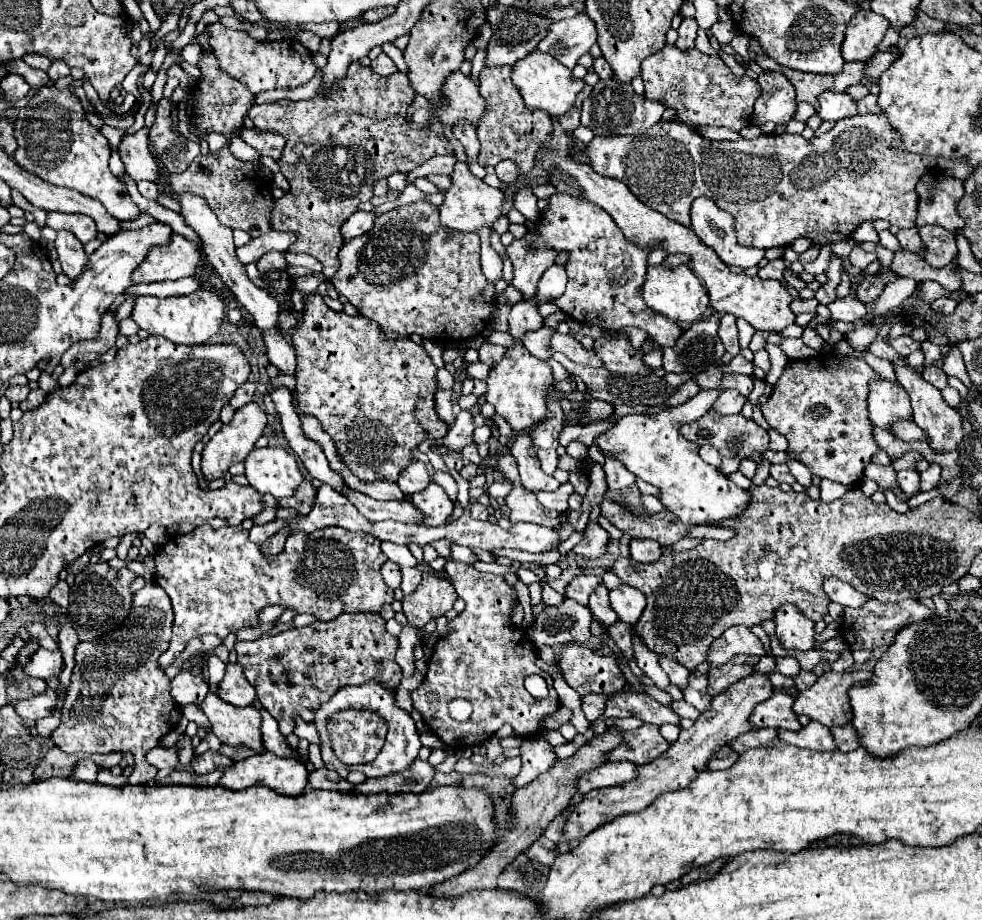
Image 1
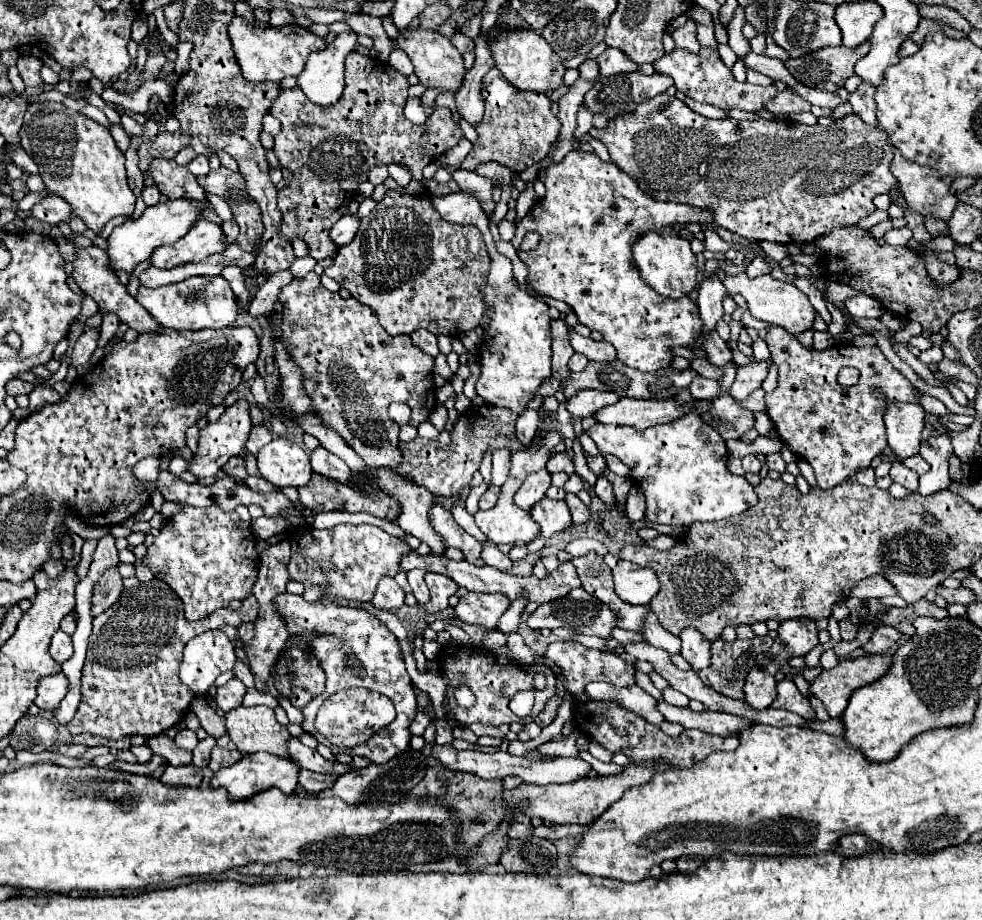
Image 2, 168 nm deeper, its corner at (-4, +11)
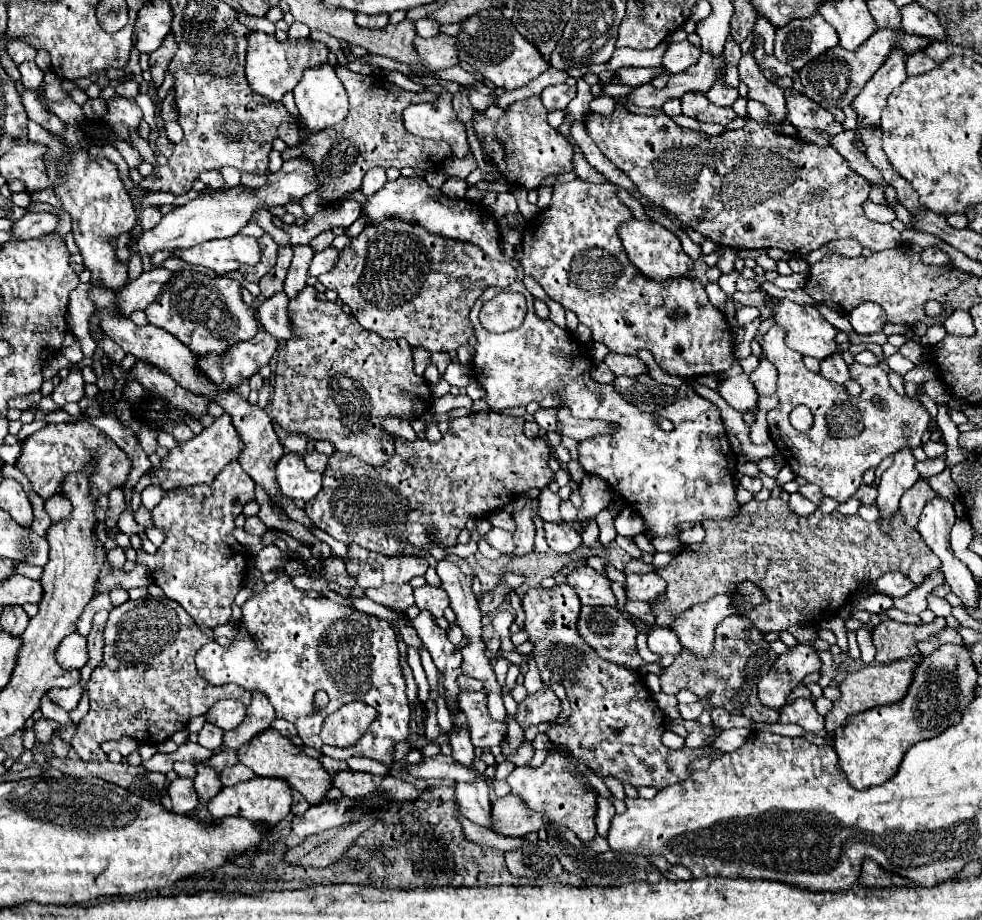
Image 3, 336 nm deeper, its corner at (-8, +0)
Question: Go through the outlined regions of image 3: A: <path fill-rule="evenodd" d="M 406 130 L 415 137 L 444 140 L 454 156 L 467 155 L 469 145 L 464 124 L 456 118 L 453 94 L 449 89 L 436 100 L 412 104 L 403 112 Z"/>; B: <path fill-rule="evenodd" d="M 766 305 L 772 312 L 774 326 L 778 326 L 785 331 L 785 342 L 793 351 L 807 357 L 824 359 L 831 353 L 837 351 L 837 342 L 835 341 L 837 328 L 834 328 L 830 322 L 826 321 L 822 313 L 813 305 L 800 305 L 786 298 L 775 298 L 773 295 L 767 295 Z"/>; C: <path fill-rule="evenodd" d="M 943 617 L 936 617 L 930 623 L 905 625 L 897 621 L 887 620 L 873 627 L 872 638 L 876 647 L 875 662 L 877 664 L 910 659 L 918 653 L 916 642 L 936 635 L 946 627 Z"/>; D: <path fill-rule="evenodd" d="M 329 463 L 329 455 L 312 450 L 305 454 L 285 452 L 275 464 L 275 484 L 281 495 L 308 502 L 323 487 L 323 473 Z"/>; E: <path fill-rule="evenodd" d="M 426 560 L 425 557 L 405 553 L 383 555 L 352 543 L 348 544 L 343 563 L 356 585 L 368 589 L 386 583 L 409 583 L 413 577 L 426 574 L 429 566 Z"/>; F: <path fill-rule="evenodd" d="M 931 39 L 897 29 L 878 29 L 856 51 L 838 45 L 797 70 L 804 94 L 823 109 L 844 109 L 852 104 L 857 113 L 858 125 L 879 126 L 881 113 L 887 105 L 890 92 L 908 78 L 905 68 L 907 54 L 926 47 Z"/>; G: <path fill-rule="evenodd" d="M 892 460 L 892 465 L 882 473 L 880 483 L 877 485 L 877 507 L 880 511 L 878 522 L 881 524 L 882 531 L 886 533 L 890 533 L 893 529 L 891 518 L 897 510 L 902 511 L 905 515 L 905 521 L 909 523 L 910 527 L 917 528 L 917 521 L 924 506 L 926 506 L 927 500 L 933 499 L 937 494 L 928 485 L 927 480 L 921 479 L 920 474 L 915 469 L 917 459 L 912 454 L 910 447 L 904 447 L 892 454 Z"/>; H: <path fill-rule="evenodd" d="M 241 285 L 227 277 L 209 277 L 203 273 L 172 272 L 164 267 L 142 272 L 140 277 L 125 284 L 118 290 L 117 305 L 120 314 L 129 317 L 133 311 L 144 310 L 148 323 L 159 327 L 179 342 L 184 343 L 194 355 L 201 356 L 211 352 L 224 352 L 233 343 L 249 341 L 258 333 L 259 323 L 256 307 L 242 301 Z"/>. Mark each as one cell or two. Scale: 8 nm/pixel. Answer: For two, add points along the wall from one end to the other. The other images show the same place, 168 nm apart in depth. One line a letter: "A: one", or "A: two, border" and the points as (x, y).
A: one
B: one
C: one
D: two, border (302, 455), (303, 462), (312, 471), (322, 474)
E: one
F: two, border (906, 54), (898, 45), (896, 46), (854, 96), (852, 103)
G: two, border (920, 477), (899, 498), (899, 509)
H: two, border (175, 273), (159, 292), (144, 310)

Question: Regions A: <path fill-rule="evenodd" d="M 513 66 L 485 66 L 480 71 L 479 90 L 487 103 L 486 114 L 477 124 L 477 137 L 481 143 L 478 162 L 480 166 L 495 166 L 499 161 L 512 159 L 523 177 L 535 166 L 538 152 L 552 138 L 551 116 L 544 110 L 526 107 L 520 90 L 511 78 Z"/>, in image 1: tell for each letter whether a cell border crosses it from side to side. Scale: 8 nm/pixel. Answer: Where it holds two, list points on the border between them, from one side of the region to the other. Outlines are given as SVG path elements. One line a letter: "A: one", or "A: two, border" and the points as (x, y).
A: one

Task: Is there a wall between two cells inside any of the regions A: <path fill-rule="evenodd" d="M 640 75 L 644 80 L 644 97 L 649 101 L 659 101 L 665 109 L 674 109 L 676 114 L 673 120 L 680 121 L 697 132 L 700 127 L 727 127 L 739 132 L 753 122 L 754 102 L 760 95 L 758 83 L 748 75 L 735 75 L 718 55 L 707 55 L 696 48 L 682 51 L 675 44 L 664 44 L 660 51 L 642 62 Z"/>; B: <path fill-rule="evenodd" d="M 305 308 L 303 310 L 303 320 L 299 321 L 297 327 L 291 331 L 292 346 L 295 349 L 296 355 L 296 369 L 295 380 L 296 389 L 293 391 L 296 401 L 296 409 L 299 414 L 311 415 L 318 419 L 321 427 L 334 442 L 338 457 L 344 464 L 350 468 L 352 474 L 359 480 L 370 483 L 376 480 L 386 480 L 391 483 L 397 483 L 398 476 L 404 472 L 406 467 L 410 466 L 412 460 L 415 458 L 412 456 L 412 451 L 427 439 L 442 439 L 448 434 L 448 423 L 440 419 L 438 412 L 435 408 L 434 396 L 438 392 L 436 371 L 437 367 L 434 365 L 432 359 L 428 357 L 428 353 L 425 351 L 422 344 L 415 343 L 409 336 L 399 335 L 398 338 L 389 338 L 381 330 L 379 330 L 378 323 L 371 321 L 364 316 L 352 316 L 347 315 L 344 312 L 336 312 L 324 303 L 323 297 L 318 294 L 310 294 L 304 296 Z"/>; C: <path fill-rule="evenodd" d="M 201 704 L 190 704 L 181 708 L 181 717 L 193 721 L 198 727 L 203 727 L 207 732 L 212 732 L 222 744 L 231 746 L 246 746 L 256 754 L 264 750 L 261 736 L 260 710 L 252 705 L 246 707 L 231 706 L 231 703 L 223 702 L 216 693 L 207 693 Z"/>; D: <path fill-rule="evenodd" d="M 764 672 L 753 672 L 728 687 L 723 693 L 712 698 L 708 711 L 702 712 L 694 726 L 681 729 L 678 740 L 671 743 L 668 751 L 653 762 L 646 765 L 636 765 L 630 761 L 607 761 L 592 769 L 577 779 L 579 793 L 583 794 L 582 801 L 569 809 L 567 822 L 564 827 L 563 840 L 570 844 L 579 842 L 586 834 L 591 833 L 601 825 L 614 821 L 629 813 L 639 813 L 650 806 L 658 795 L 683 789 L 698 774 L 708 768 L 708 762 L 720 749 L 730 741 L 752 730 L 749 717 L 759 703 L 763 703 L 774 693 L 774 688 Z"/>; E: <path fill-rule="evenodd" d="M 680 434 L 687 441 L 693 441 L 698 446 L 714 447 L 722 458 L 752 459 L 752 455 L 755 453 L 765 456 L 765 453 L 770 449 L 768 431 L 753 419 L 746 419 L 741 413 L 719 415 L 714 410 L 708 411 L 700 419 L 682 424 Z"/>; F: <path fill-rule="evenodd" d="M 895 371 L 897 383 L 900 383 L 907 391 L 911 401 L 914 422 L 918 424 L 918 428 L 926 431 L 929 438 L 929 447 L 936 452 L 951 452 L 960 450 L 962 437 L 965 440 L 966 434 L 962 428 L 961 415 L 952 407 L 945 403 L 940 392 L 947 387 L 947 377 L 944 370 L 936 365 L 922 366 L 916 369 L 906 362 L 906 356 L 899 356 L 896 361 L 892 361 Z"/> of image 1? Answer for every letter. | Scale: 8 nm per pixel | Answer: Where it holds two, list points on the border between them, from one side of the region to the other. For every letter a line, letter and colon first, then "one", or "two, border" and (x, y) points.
A: one
B: one
C: two, border (198, 704), (201, 712), (209, 722), (211, 731)
D: two, border (639, 766), (637, 768), (638, 776), (635, 779), (622, 784), (593, 788), (583, 794)
E: one
F: two, border (920, 369), (919, 371), (922, 376), (940, 390)

